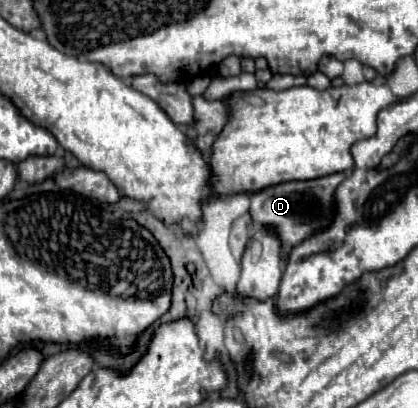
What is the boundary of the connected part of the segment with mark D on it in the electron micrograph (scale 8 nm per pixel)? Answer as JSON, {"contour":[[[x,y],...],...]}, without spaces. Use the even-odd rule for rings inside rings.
{"contour":[[[337,172],[337,174],[309,180],[309,184],[305,184],[305,180],[303,182],[281,182],[281,184],[257,190],[257,192],[247,192],[251,200],[251,206],[249,206],[251,220],[265,226],[269,232],[273,232],[279,238],[281,258],[287,260],[295,246],[327,230],[329,224],[333,224],[335,190],[343,180],[345,180],[345,174]]]}

